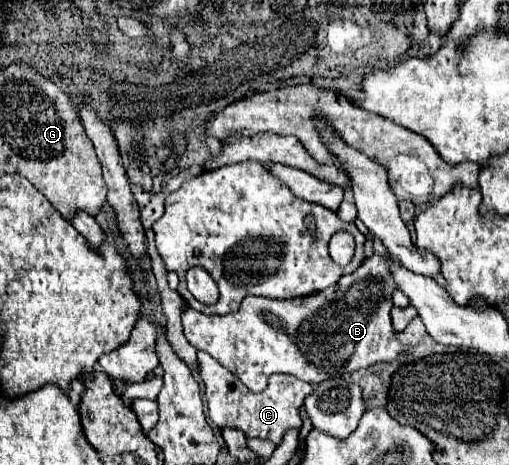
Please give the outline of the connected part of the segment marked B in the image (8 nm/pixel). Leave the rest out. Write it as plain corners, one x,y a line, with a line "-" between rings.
374,253
354,273
340,277
340,281
326,291
286,301
248,295
244,297
240,309
228,315
204,315
188,307
182,313
182,327
190,345
210,353
216,361
230,369
252,393
260,393
266,387
268,377
274,373
288,373
302,381
308,381
310,385
318,385
324,379
342,377
344,373
354,373
380,361
392,361
400,351
404,351
390,321
394,289
396,285
392,281
392,275
388,273
388,265
384,265
384,257
376,257

